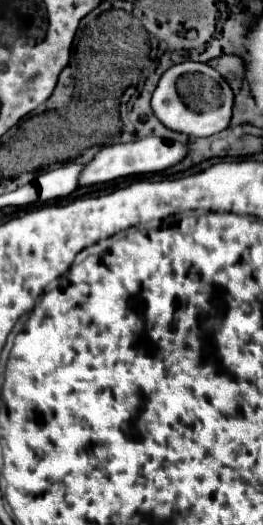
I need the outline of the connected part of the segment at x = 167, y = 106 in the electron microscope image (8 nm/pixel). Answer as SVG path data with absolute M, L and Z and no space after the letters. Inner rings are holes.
M185 61L185 63L169 67L163 73L163 77L159 79L159 85L153 93L151 107L153 107L153 113L157 115L157 119L165 127L181 131L189 137L209 137L209 135L215 135L229 127L233 99L235 99L235 95L233 95L231 87L227 85L227 81L223 81L223 77L217 69L211 69L211 65L207 65L207 63ZM207 81L211 83L213 91L209 91Z

